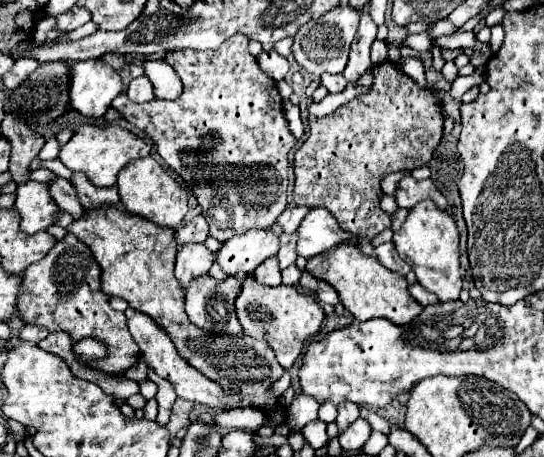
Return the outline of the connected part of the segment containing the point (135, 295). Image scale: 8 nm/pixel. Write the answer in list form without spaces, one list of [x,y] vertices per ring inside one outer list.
[[[106,206],[106,210],[104,208],[86,210],[86,218],[80,218],[78,222],[70,224],[68,232],[72,232],[78,240],[82,240],[94,252],[94,258],[98,260],[98,264],[102,268],[102,290],[104,290],[104,294],[124,298],[134,310],[148,314],[172,338],[178,354],[182,358],[186,358],[186,362],[190,366],[194,366],[198,372],[202,372],[212,382],[220,384],[220,388],[224,392],[230,390],[230,392],[240,392],[242,394],[240,408],[258,408],[268,416],[272,416],[276,410],[282,410],[278,398],[268,394],[268,388],[284,374],[284,368],[276,362],[274,350],[270,350],[270,346],[266,342],[254,340],[246,334],[234,338],[230,334],[204,332],[202,328],[194,326],[188,320],[188,314],[184,312],[184,290],[174,276],[174,254],[178,252],[178,244],[174,240],[174,230],[172,228],[162,228],[154,222],[146,222],[144,218],[138,218],[138,216],[134,216],[126,210],[120,210],[116,206]]]

